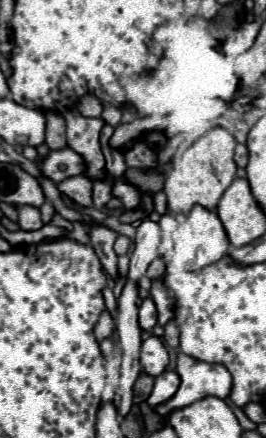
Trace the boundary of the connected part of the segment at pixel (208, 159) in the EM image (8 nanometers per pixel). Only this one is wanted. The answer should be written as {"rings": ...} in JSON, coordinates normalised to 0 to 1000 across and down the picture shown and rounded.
{"rings":[[[805,290],[774,308],[759,308],[729,331],[714,331],[684,358],[647,368],[647,386],[617,413],[617,441],[632,450],[639,486],[699,486],[737,463],[774,477],[812,477],[820,454],[857,432],[857,422],[887,404],[880,372],[880,313],[842,290]]]}

